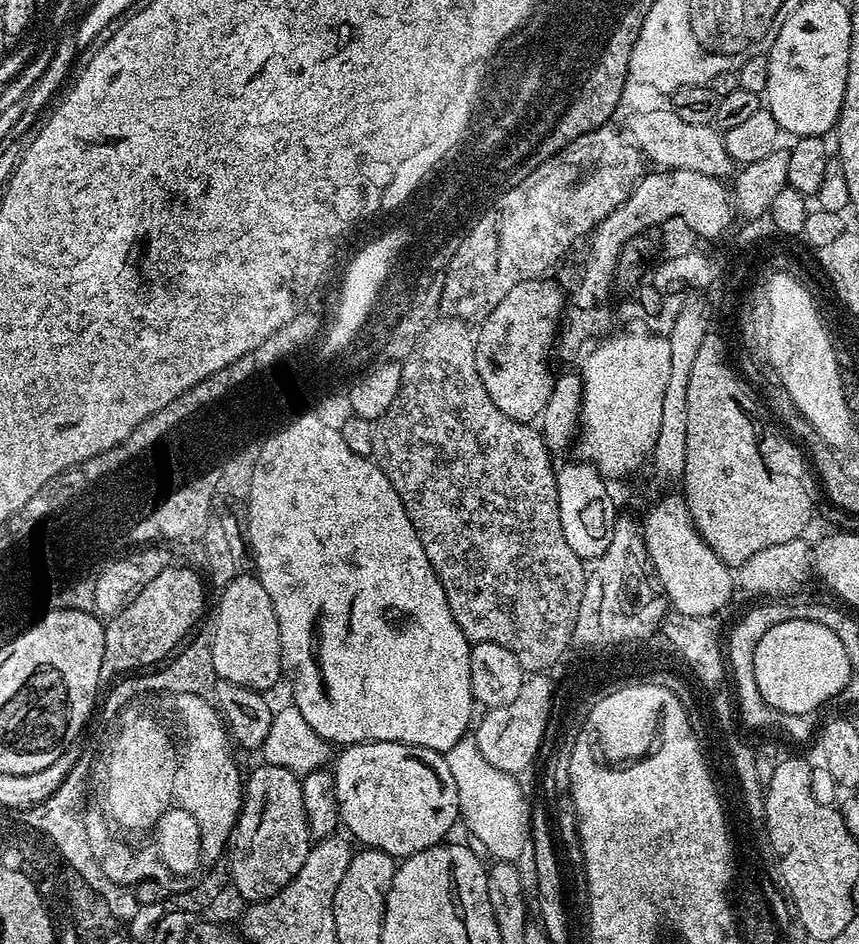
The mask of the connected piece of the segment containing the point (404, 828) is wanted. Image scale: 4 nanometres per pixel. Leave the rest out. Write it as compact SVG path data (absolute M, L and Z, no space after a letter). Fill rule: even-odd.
M372 740L369 744L349 744L339 749L340 757L336 760L334 773L336 778L337 806L340 810L340 824L346 829L347 835L353 841L359 842L365 848L377 848L394 858L407 858L418 854L422 850L432 848L434 845L441 843L444 836L452 827L455 826L456 820L461 819L460 803L458 802L458 786L454 786L454 774L450 774L450 766L446 759L445 753L435 752L422 746L413 744L399 744L398 742L378 742Z

